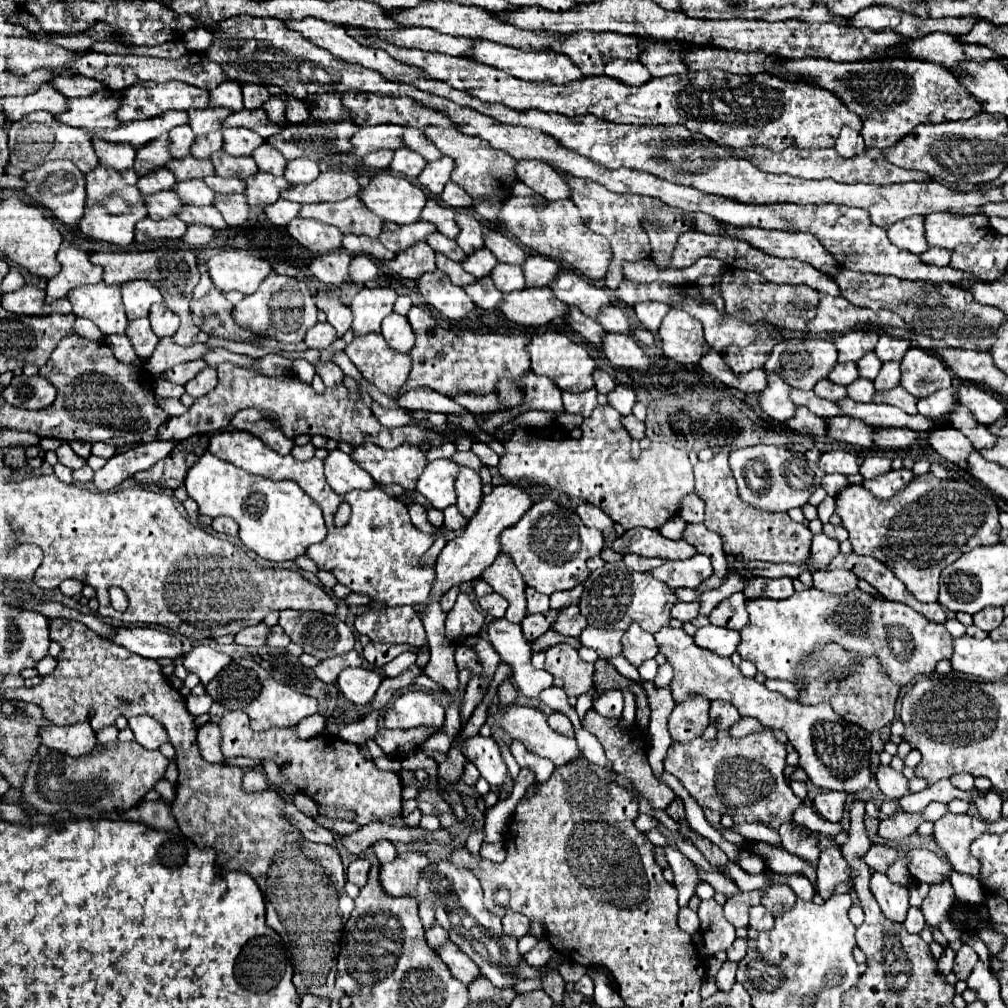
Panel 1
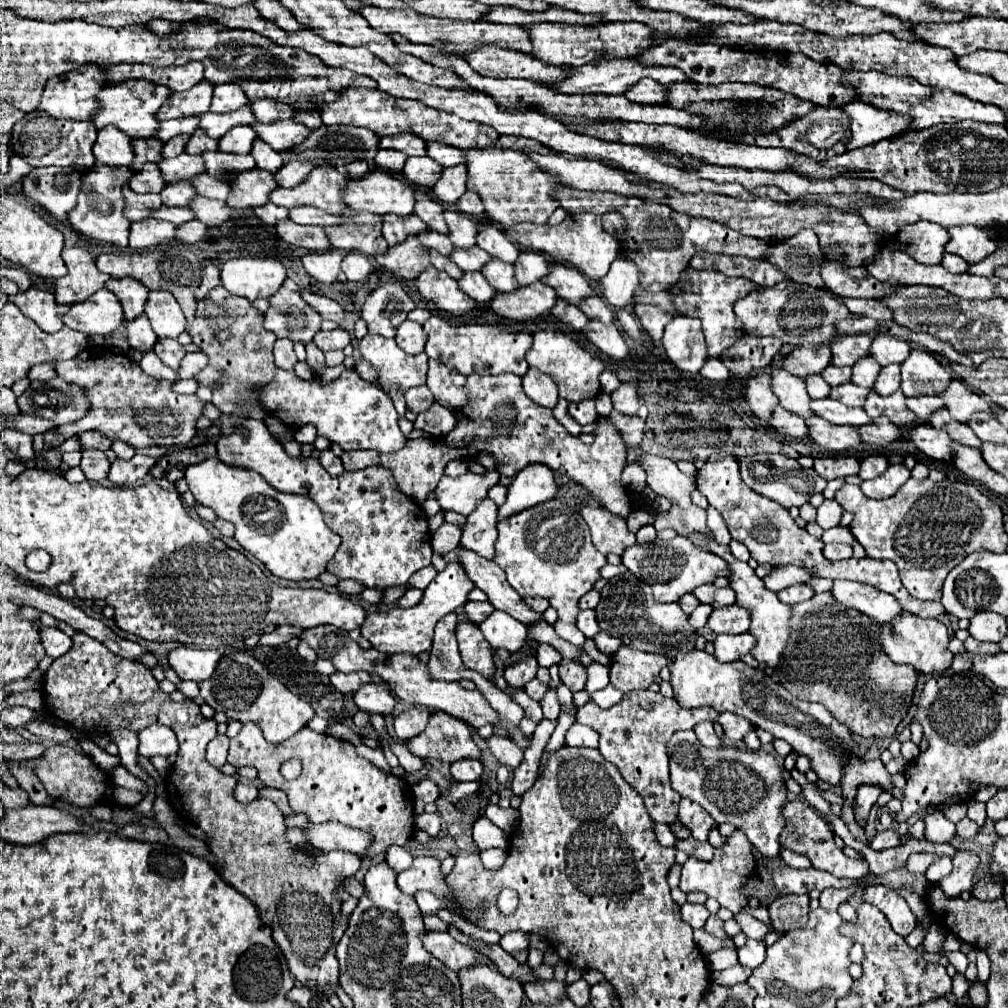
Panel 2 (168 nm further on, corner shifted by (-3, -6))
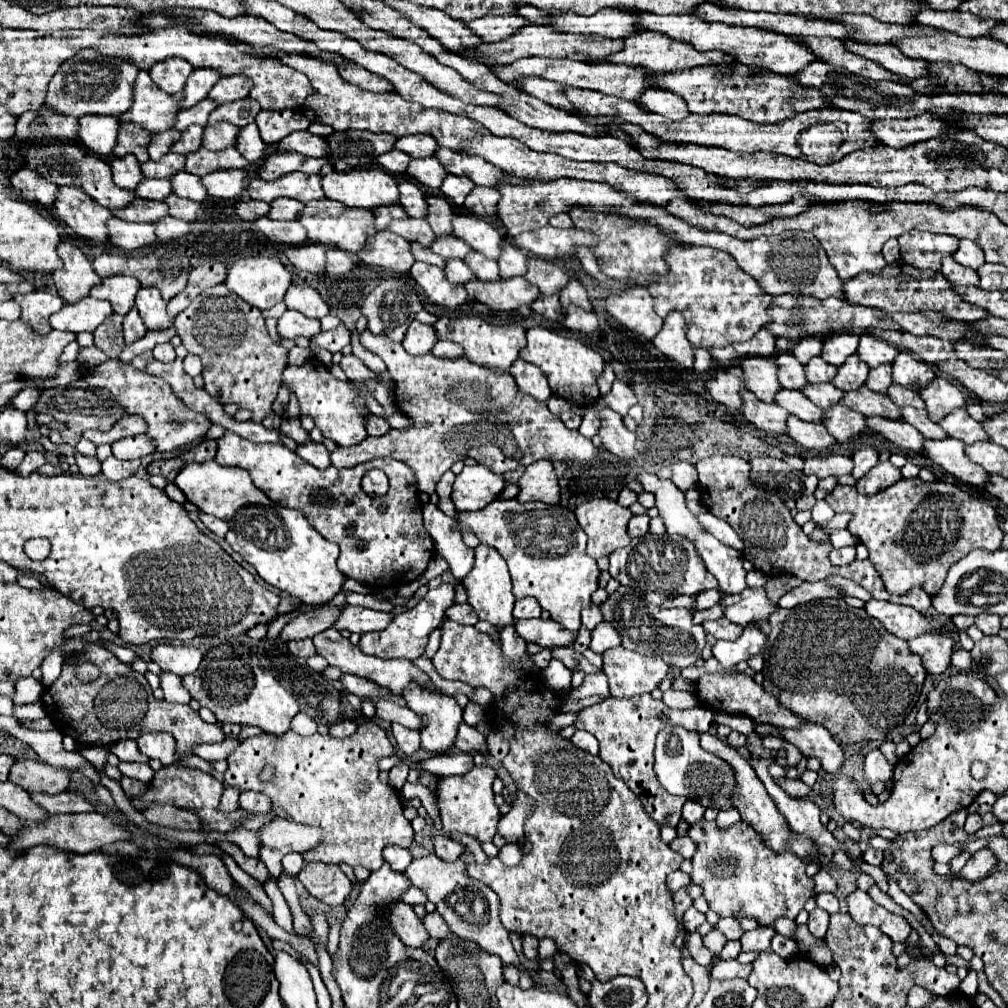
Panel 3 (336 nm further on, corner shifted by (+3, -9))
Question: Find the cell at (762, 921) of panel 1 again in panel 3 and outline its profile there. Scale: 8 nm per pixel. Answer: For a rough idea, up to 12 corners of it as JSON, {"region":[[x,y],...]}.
{"region":[[719,919],[719,929],[727,939],[743,935],[739,921]]}

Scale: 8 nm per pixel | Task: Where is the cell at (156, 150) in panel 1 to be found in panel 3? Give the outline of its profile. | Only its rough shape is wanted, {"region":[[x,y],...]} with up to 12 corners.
{"region":[[121,123],[113,155],[145,163],[149,133]]}

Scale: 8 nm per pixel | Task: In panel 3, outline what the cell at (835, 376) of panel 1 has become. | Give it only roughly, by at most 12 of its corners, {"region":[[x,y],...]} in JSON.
{"region":[[813,357],[805,365],[809,383],[831,381],[837,367],[821,357]]}

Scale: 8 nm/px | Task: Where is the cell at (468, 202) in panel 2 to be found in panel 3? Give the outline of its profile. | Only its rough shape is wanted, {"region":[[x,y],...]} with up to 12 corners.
{"region":[[475,187],[465,209],[475,215],[493,215],[499,191]]}

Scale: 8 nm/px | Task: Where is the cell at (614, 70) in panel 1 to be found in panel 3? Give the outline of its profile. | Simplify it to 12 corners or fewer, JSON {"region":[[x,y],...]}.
{"region":[[647,89],[641,97],[649,111],[671,121],[689,115],[683,97],[665,89]]}

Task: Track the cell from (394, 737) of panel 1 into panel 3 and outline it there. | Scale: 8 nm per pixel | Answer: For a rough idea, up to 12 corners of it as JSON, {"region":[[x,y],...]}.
{"region":[[411,683],[403,699],[425,721],[421,747],[449,751],[463,711],[455,697]]}

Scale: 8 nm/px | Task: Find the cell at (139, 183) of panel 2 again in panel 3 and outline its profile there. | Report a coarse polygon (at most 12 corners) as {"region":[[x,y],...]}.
{"region":[[135,155],[111,157],[115,185],[135,191],[143,173]]}

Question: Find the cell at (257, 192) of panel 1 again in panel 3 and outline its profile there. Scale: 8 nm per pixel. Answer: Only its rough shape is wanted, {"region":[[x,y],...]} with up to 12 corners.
{"region":[[239,169],[201,177],[211,197],[245,197],[249,175]]}

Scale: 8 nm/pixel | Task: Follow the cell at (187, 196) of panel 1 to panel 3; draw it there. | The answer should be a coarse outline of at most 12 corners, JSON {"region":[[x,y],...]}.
{"region":[[143,179],[135,193],[163,201],[173,193],[169,179]]}

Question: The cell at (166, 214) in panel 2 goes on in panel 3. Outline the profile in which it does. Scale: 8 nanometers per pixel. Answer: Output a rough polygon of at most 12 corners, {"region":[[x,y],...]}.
{"region":[[135,195],[113,215],[135,223],[155,223],[167,215],[163,201]]}

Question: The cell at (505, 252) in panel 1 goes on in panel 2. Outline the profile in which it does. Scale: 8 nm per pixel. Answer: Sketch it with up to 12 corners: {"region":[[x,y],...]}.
{"region":[[493,224],[481,226],[477,246],[513,264],[519,248]]}

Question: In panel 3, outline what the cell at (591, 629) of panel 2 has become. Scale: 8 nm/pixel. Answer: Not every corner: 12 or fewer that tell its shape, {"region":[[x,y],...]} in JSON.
{"region":[[599,605],[581,611],[587,629],[595,629],[603,621]]}

